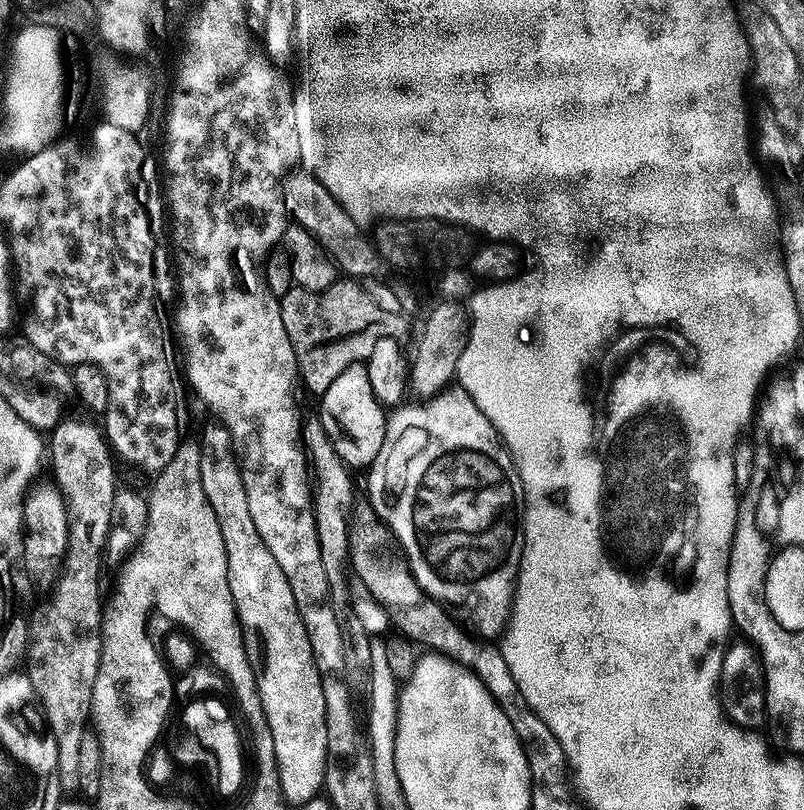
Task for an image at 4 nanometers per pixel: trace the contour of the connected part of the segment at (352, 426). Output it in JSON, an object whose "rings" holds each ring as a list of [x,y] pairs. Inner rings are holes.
{"rings":[[[355,358],[351,360],[335,377],[334,382],[322,395],[320,408],[322,420],[330,429],[339,451],[349,461],[357,460],[357,465],[367,465],[374,458],[378,450],[378,438],[382,438],[384,425],[385,399],[374,386],[374,378],[368,369],[368,358]]]}

